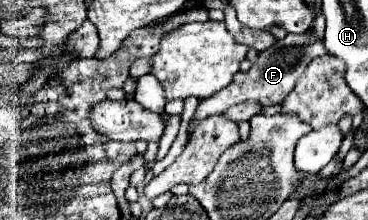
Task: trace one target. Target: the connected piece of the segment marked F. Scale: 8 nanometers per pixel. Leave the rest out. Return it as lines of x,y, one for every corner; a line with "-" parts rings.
312,31
296,35
296,45
280,47
280,51
278,51
278,47
272,47
270,51
262,51
260,57
258,57
258,61
252,65
252,69
248,73
242,73
242,71
236,73
234,81
226,89
222,89
220,93
216,93
216,95
200,101
200,105
196,109
196,121
194,121
194,125
198,125
200,121
204,121
208,115
224,113
230,105
242,103
246,99
260,101
262,105
282,103
286,99
286,95
294,89
294,83
298,81
298,77
306,71
306,67
312,61
312,57
320,57
320,55
326,55
324,43
318,41
312,35

